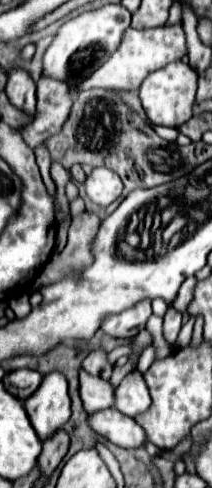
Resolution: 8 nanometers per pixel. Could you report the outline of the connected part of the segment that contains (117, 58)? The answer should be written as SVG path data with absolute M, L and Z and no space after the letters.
M181 22L173 26L161 26L161 28L151 28L151 30L135 30L127 28L121 46L111 54L111 58L97 68L89 78L81 80L83 84L77 86L77 92L91 90L91 88L117 88L117 90L139 90L141 82L155 70L167 66L169 62L181 60L183 54L187 54L185 46L185 32Z

